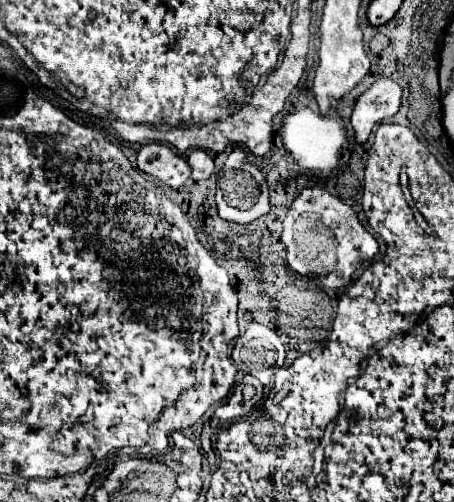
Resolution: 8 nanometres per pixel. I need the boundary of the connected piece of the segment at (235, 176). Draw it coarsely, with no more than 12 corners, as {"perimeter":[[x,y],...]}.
{"perimeter":[[242,147],[218,173],[224,221],[248,225],[270,211],[268,185]]}

